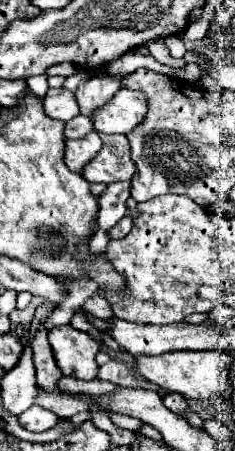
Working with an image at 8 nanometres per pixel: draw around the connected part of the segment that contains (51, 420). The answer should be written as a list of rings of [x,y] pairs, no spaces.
[[[31,406],[29,410],[25,410],[25,414],[19,416],[19,422],[29,432],[45,432],[53,428],[59,422],[59,418],[51,410],[43,410],[41,406]]]

